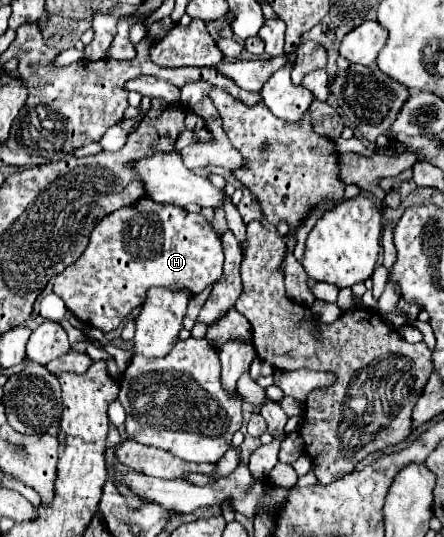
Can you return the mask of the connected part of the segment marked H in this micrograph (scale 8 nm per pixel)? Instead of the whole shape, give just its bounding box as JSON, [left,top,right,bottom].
[53,198,223,332]

